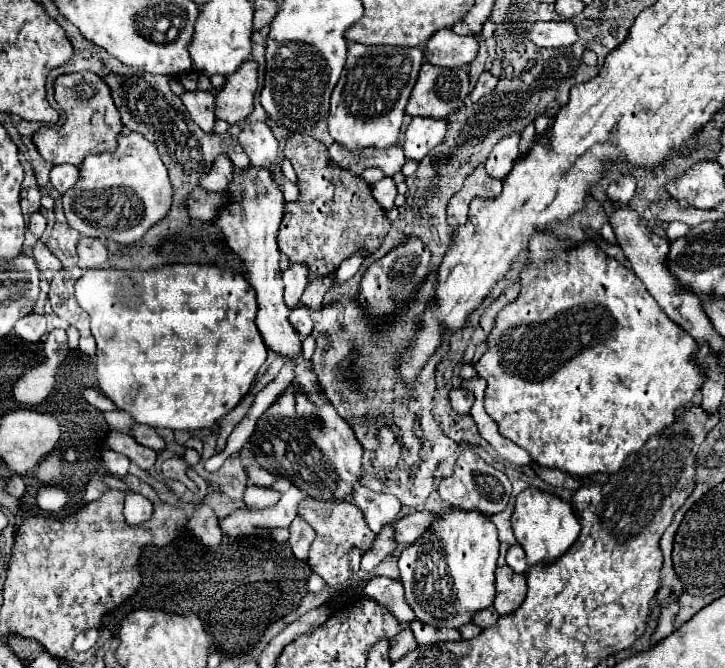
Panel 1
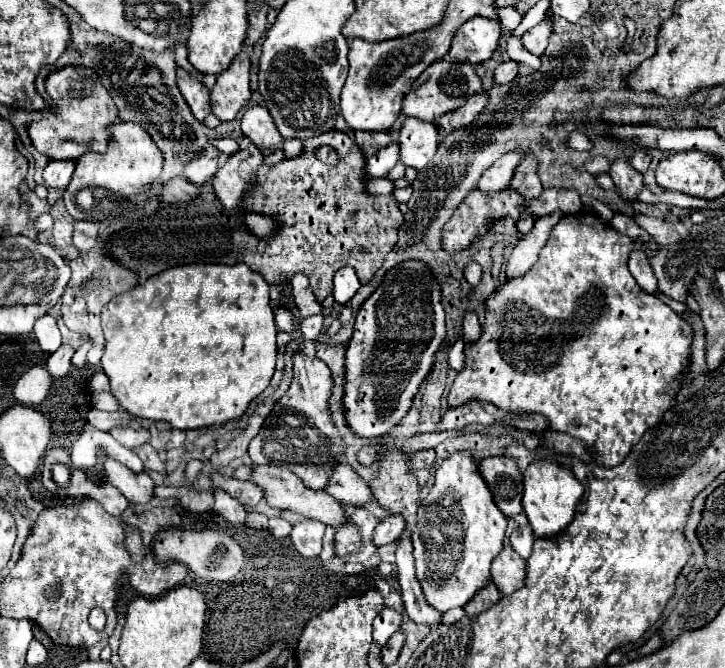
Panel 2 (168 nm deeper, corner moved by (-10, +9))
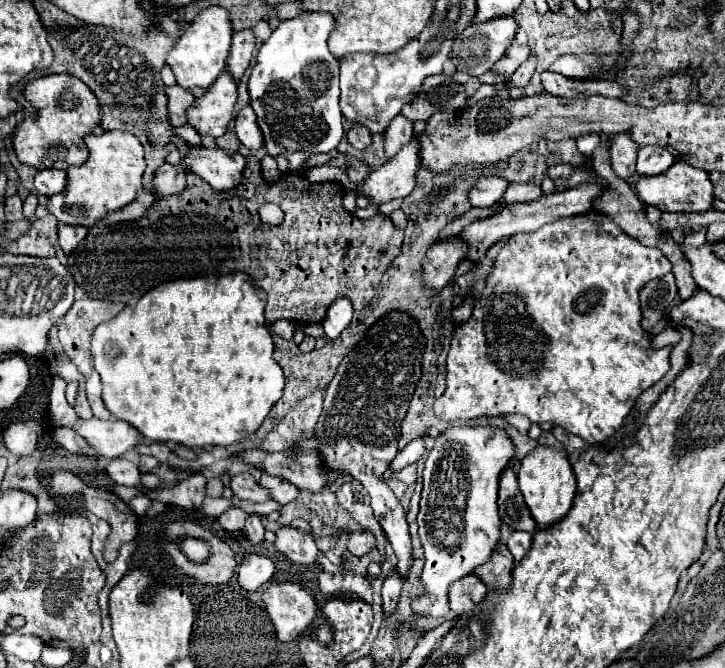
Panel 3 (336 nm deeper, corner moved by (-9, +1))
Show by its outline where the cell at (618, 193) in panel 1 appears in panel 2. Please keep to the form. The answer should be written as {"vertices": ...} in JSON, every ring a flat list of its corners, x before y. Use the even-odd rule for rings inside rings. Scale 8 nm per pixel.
{"vertices":[[637,152,637,154,633,154,633,158,631,158,631,166,633,166,637,172,641,172,641,174,647,172,649,162,651,162,651,156,645,154,645,152]]}

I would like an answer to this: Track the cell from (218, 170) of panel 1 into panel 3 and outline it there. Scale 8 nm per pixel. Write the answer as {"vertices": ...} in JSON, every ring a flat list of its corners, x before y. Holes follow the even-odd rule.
{"vertices":[[180,162,180,166,170,166,164,164,162,168,158,168,158,172,154,172,154,180,152,180,152,194,160,196,170,196,170,194,178,194,184,190,184,168,186,164]]}

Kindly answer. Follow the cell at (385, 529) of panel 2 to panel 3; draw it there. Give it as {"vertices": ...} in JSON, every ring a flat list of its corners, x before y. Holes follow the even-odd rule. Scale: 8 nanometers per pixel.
{"vertices":[[354,532,348,536,348,550,354,556,364,556,366,552,370,552,374,548,376,540,370,532]]}

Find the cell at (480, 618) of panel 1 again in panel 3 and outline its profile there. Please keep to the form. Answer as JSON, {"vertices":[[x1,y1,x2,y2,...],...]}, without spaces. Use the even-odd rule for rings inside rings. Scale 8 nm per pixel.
{"vertices":[[466,574,464,578,456,580,448,588,450,608,458,614,470,612,470,608,474,608,478,602,482,602,484,596,486,596,486,586,474,574]]}

